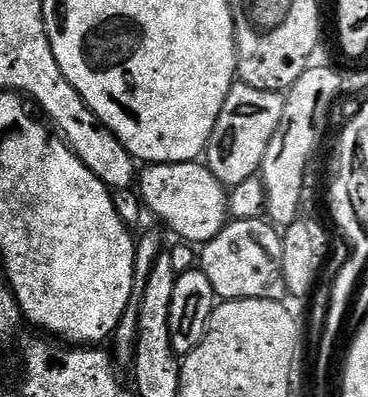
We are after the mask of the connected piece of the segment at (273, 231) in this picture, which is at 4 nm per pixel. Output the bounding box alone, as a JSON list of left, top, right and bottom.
[198,218,281,300]

